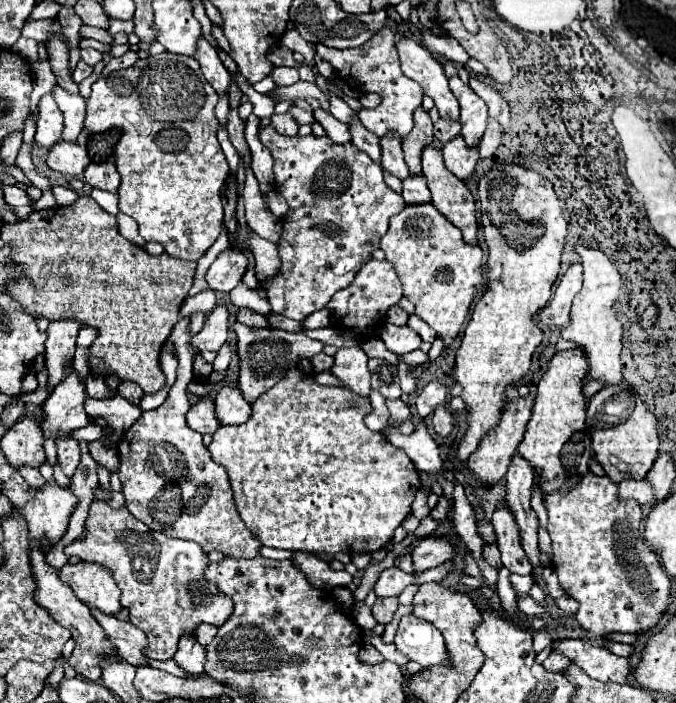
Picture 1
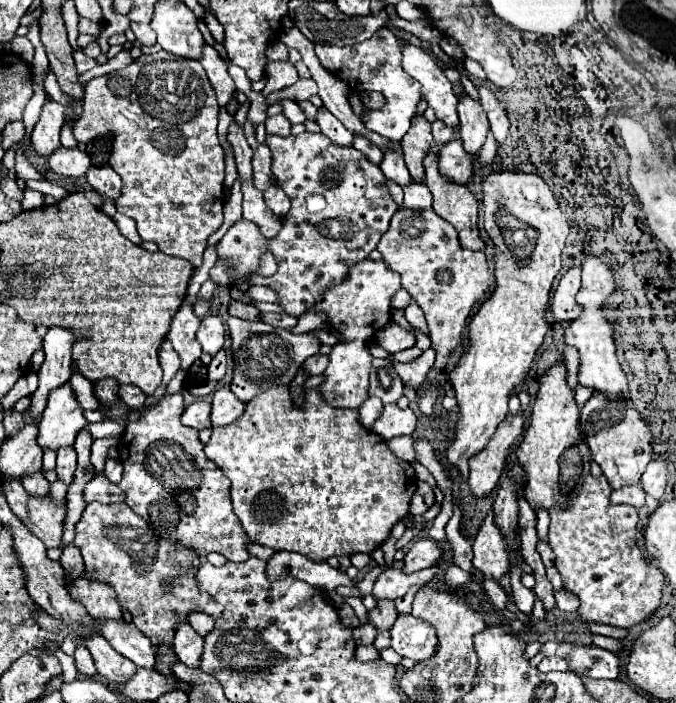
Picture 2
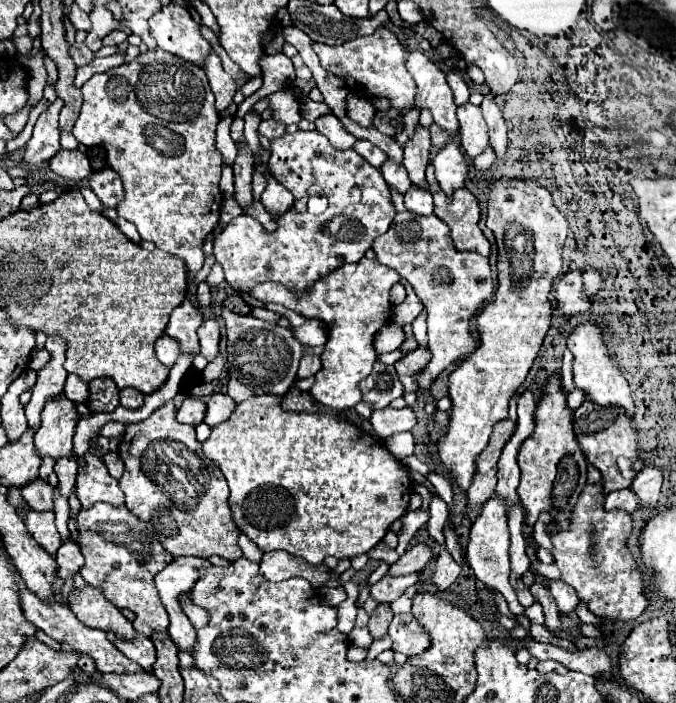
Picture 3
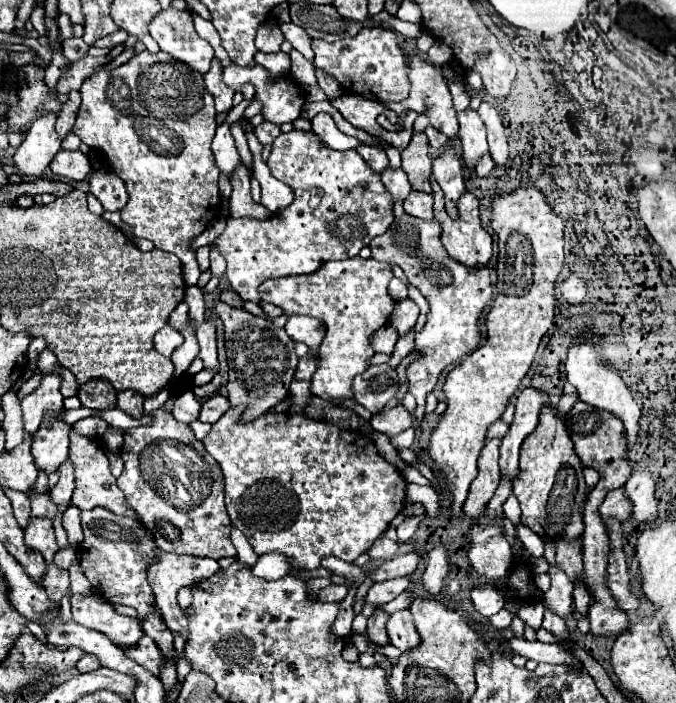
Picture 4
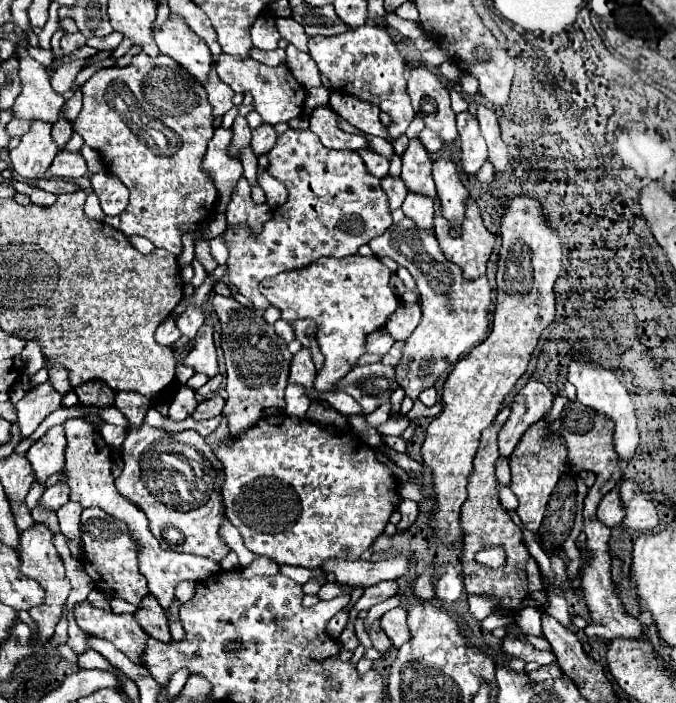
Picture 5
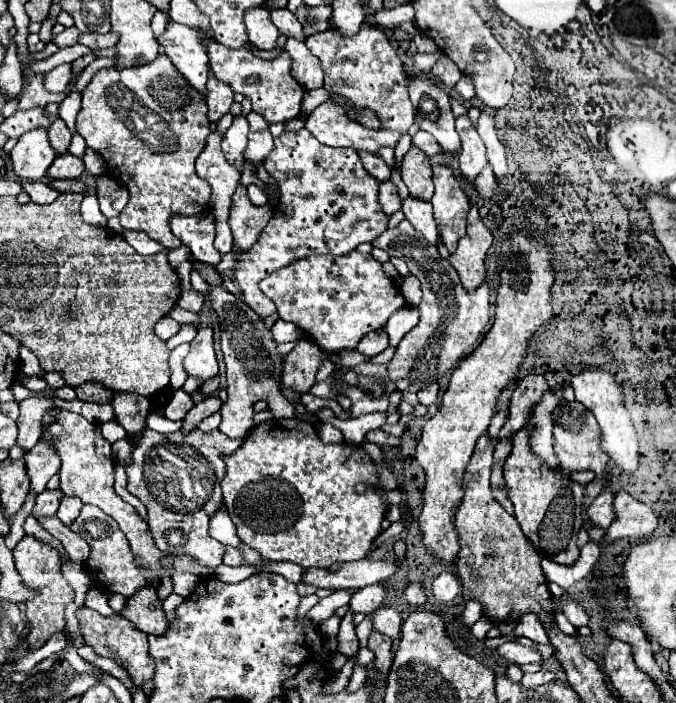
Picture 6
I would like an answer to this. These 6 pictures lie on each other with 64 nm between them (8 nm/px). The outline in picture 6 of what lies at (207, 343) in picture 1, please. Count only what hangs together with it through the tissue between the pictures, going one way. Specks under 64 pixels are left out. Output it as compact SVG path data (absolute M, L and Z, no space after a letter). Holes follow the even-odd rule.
M200 328L190 342L190 352L184 358L184 368L190 376L208 380L218 374L218 362L212 346L212 328Z

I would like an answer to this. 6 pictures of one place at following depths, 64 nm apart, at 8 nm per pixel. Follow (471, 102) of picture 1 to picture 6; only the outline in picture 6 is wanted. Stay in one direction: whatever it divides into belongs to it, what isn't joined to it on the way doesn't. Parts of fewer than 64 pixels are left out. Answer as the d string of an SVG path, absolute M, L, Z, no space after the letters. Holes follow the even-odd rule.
M468 116L456 118L456 132L462 140L462 152L460 152L460 172L468 182L474 182L476 176L482 172L482 168L488 164L486 158L486 146L476 132L476 126L470 122Z

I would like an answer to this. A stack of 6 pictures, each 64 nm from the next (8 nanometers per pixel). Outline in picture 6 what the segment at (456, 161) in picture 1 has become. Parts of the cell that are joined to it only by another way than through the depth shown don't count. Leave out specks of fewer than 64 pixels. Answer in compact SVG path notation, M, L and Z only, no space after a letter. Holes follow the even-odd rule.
M436 164L432 170L436 192L430 202L434 206L434 218L444 244L448 246L448 250L454 250L456 242L464 236L470 202L448 166Z

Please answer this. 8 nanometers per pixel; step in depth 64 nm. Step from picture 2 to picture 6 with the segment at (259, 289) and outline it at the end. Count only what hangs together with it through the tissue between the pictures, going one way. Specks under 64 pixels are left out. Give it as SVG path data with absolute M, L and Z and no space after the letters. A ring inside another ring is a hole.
M358 250L344 256L320 254L294 262L264 278L260 290L276 304L278 316L284 322L296 324L328 354L356 350L368 332L382 330L392 312L406 306L404 296L388 280L382 264Z

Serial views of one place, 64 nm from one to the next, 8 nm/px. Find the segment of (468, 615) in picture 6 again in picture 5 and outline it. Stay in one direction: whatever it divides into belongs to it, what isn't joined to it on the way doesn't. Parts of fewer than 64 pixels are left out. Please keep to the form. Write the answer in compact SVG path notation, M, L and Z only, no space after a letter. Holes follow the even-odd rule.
M468 596L468 604L470 604L470 612L478 618L478 620L484 620L486 616L494 614L500 606L498 602L492 598L492 596Z

